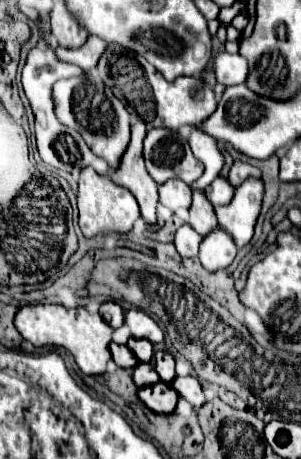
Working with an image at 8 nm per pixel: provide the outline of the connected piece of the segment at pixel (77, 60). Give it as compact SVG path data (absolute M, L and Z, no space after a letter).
M89 37L89 43L85 43L81 49L63 49L63 47L55 47L55 55L57 59L65 61L65 63L73 63L79 65L81 69L93 69L97 65L97 61L101 59L101 55L105 53L107 43L99 37Z

